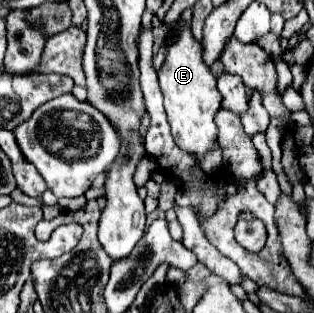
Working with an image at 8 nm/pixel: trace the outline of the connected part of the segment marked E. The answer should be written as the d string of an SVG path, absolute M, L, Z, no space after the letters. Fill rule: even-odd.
M187 26L181 32L177 32L177 36L171 38L165 64L159 72L159 84L165 96L165 112L171 124L173 138L179 144L179 148L189 152L197 162L217 146L215 114L221 108L221 100L223 100L223 108L237 114L243 114L247 110L247 100L249 100L245 84L239 76L223 72L219 78L215 78L201 56L203 56L201 46L193 38L191 28Z

